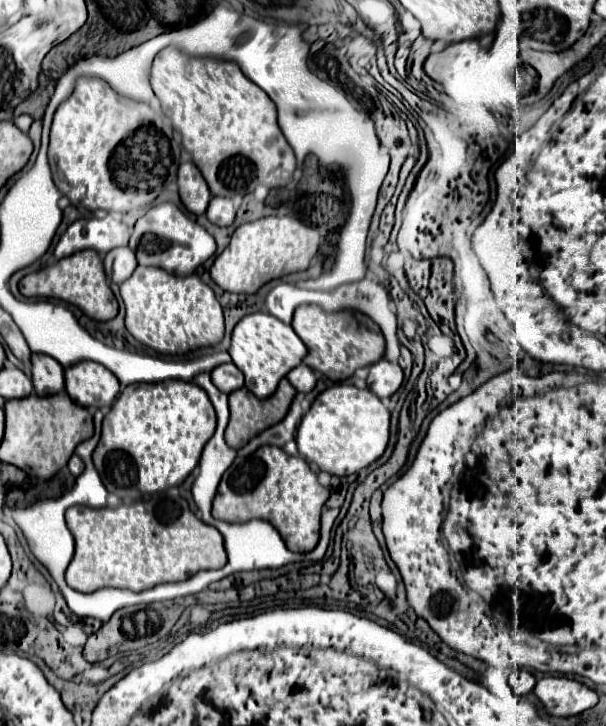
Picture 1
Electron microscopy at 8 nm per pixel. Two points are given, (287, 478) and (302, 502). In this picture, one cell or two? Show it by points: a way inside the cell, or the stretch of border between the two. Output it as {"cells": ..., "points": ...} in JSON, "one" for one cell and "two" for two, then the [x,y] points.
{"cells":"one","points":[[297,483]]}

